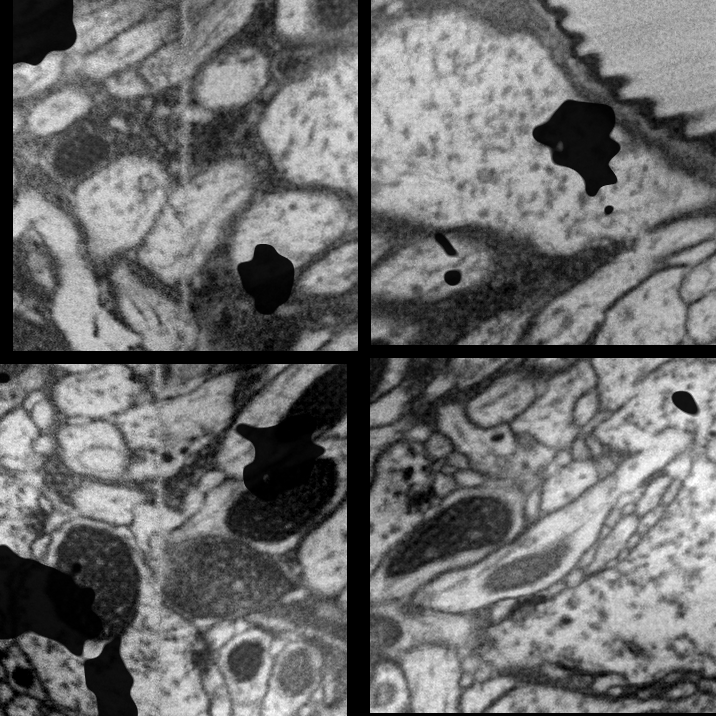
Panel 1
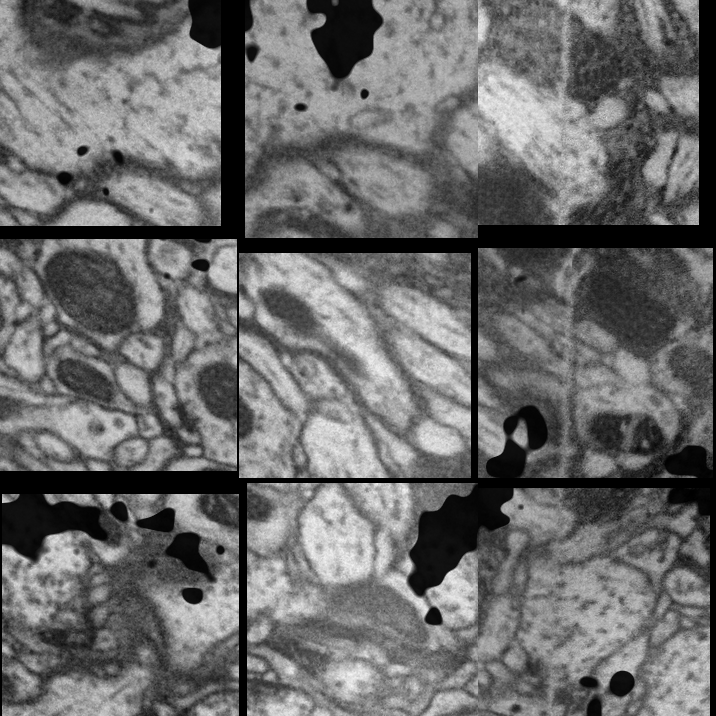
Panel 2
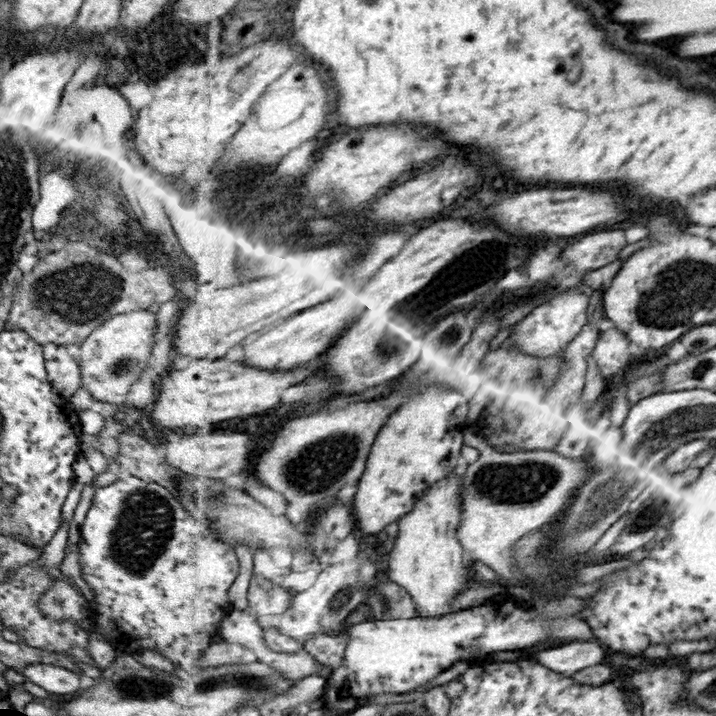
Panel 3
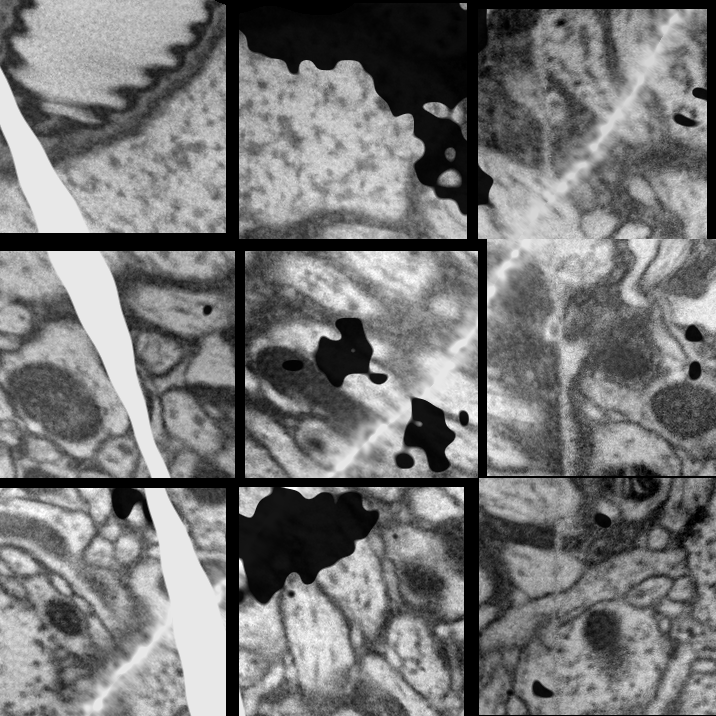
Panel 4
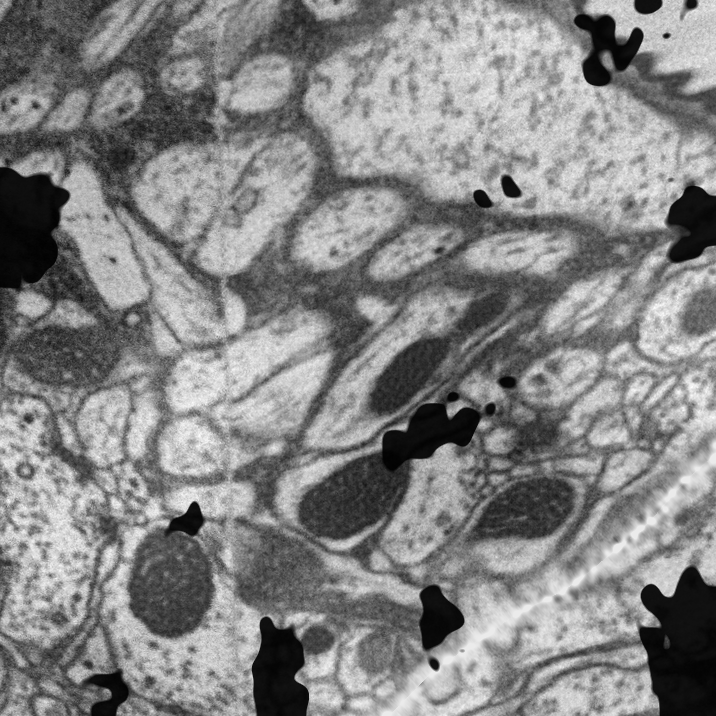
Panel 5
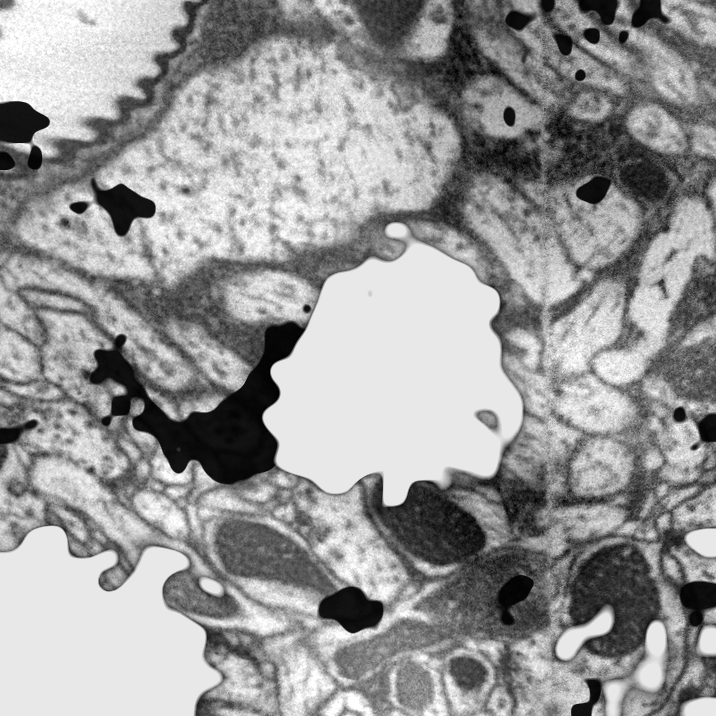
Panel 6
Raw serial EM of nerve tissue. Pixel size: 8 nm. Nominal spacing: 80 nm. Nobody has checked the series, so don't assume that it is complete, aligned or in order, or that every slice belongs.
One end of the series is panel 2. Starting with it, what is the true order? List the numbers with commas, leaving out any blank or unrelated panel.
2, 4, 3, 5, 6, 1

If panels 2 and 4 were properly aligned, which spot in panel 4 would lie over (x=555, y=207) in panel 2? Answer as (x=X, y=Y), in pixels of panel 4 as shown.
(x=552, y=281)

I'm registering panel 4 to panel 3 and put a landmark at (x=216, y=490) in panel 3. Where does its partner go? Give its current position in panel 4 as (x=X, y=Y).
(x=540, y=604)

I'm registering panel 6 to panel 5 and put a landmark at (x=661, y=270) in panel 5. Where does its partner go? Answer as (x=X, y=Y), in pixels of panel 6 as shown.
(x=108, y=313)

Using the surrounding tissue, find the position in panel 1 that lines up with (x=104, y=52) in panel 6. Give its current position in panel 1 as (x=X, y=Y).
(x=621, y=8)

